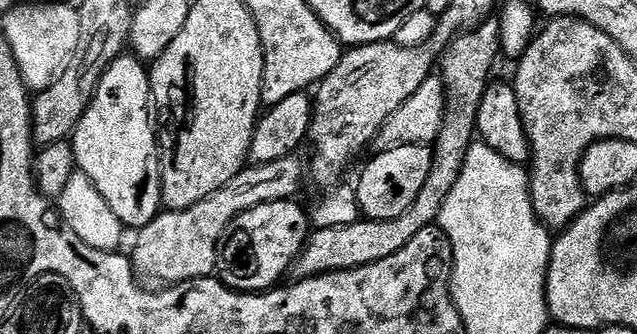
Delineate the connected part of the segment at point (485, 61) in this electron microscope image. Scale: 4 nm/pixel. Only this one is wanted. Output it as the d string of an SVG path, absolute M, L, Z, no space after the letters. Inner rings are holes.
M494 20L484 21L473 30L467 30L450 41L440 55L440 77L442 85L446 87L446 115L440 132L432 143L432 169L428 172L428 180L424 180L424 188L420 188L420 196L416 196L408 212L392 220L360 220L344 228L314 230L292 267L298 278L315 278L318 274L376 264L376 260L385 260L395 252L400 252L400 248L404 248L404 244L408 244L408 240L412 240L416 232L424 232L424 228L437 223L444 208L444 200L448 200L448 192L456 188L456 180L460 180L464 160L475 141L478 105L491 81L490 73L494 70L494 61L501 54L502 27Z

